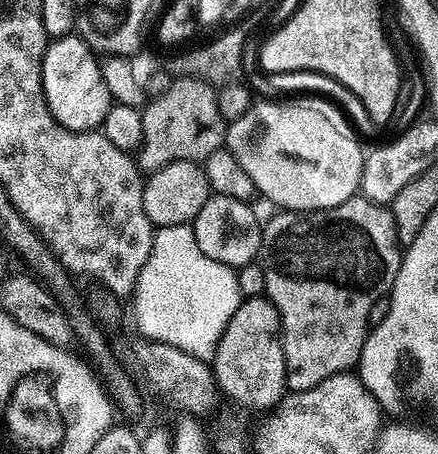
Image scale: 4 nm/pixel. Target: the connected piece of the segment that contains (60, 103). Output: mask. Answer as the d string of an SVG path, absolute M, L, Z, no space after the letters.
M78 34L60 36L47 43L46 52L42 55L42 93L48 110L54 115L56 122L60 122L60 126L73 132L93 132L101 129L112 105L108 86L104 86L99 57L95 49Z

